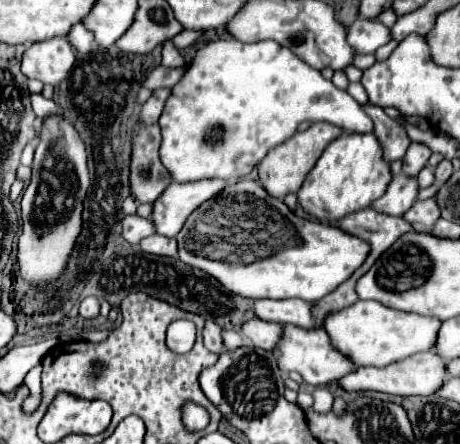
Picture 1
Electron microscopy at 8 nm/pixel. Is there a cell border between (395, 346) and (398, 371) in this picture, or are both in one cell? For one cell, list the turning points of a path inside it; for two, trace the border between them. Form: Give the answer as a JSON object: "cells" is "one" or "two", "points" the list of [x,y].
{"cells":"two","points":[[358,367],[387,366],[387,364],[392,364],[393,362],[400,362],[402,359],[410,358],[413,354],[434,351]]}

